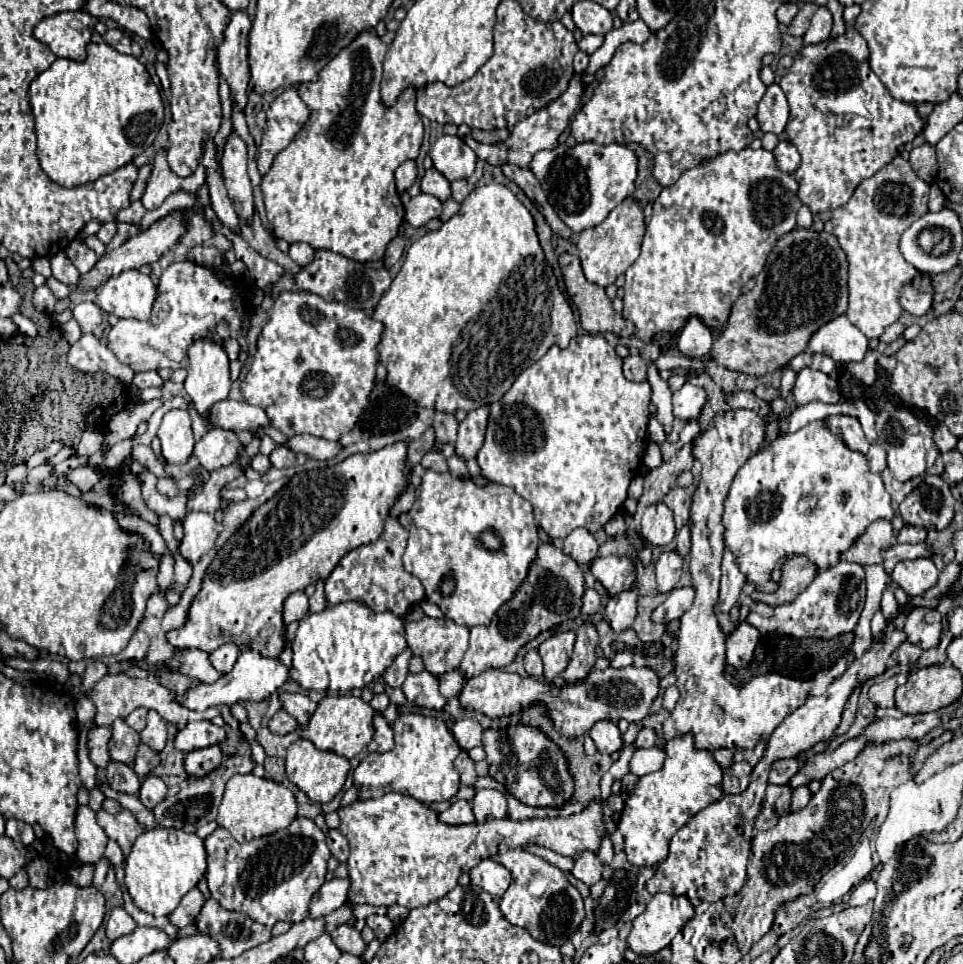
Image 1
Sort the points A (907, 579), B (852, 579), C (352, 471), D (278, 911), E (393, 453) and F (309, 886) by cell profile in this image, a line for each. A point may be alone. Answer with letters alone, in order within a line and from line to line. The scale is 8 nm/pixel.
A
B
C E
D F

